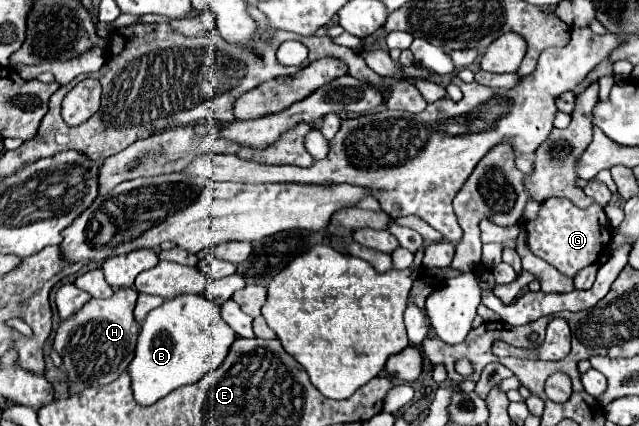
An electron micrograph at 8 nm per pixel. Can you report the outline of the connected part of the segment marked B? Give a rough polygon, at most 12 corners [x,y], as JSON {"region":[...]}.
{"region":[[204,294],[142,322],[128,366],[150,406],[224,362],[234,330]]}

